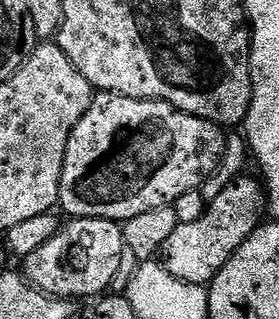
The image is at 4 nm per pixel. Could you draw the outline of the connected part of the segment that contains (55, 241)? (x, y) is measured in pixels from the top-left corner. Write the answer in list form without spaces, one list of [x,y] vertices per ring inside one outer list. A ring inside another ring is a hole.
[[[78,217],[67,223],[69,225],[61,224],[56,234],[42,243],[38,251],[23,258],[23,276],[29,285],[50,297],[99,298],[124,265],[124,230],[117,222],[97,217]]]

